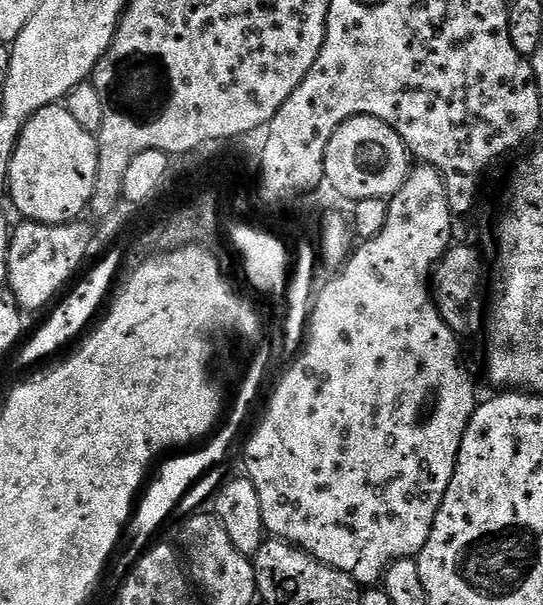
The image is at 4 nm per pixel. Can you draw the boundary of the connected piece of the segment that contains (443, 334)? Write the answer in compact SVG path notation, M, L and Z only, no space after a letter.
M419 163L411 171L410 177L402 182L393 196L389 197L386 209L388 218L384 222L382 233L371 240L361 241L353 255L335 271L338 273L322 289L320 287L317 289L316 299L309 311L305 341L294 356L296 358L291 362L290 369L275 386L274 393L270 396L270 405L267 406L254 437L246 444L244 468L252 486L256 486L267 533L271 537L286 541L287 544L293 544L301 552L306 552L319 560L321 564L348 574L359 586L377 585L392 562L417 558L424 550L434 529L440 502L444 502L448 482L452 482L464 430L472 418L474 409L480 403L480 396L474 393L474 380L470 377L465 362L462 361L462 348L458 345L461 344L460 338L444 322L428 287L434 265L441 260L452 243L450 237L452 213L442 176L432 165Z

